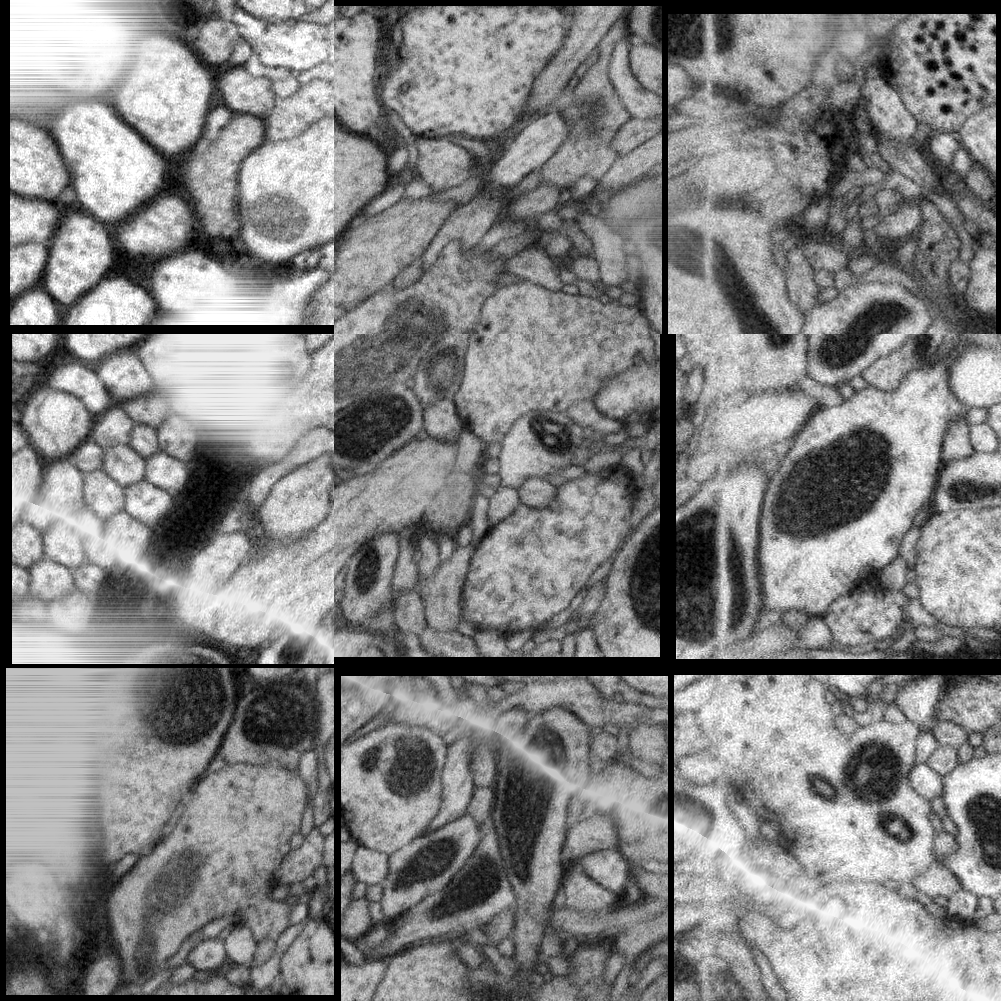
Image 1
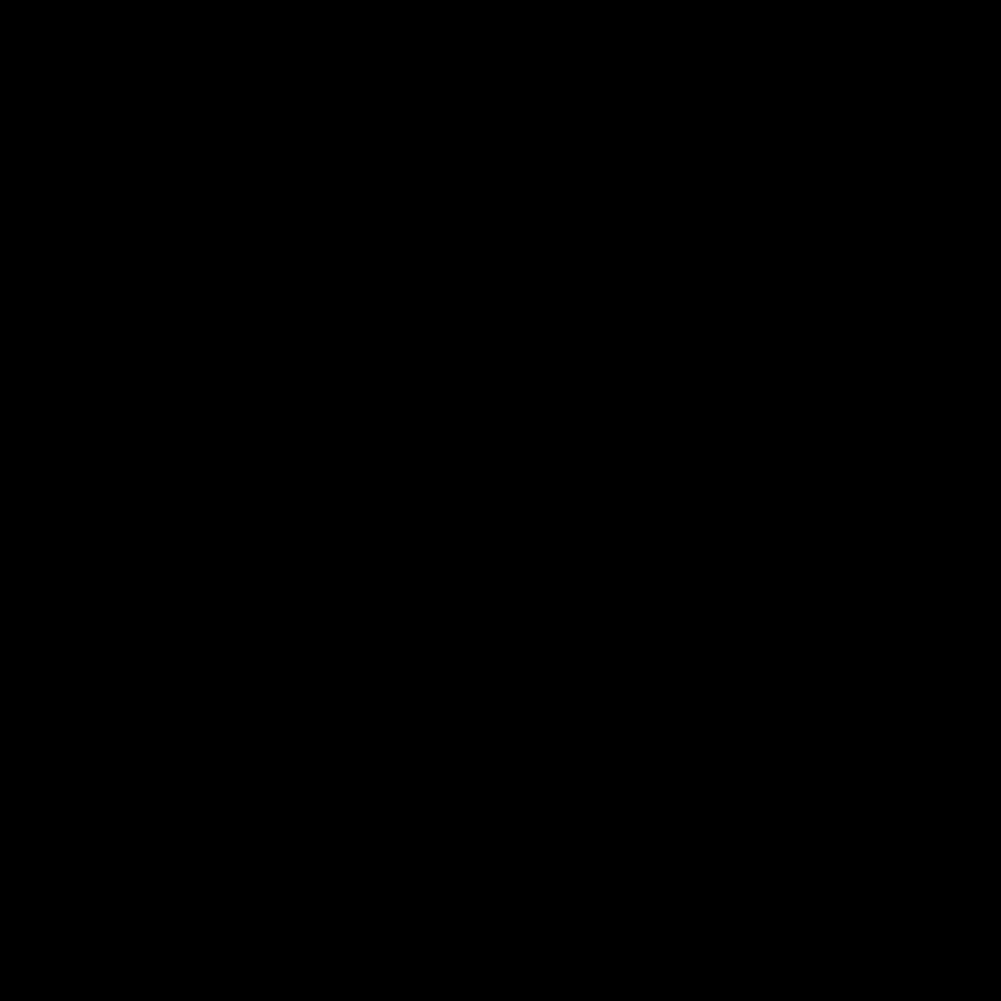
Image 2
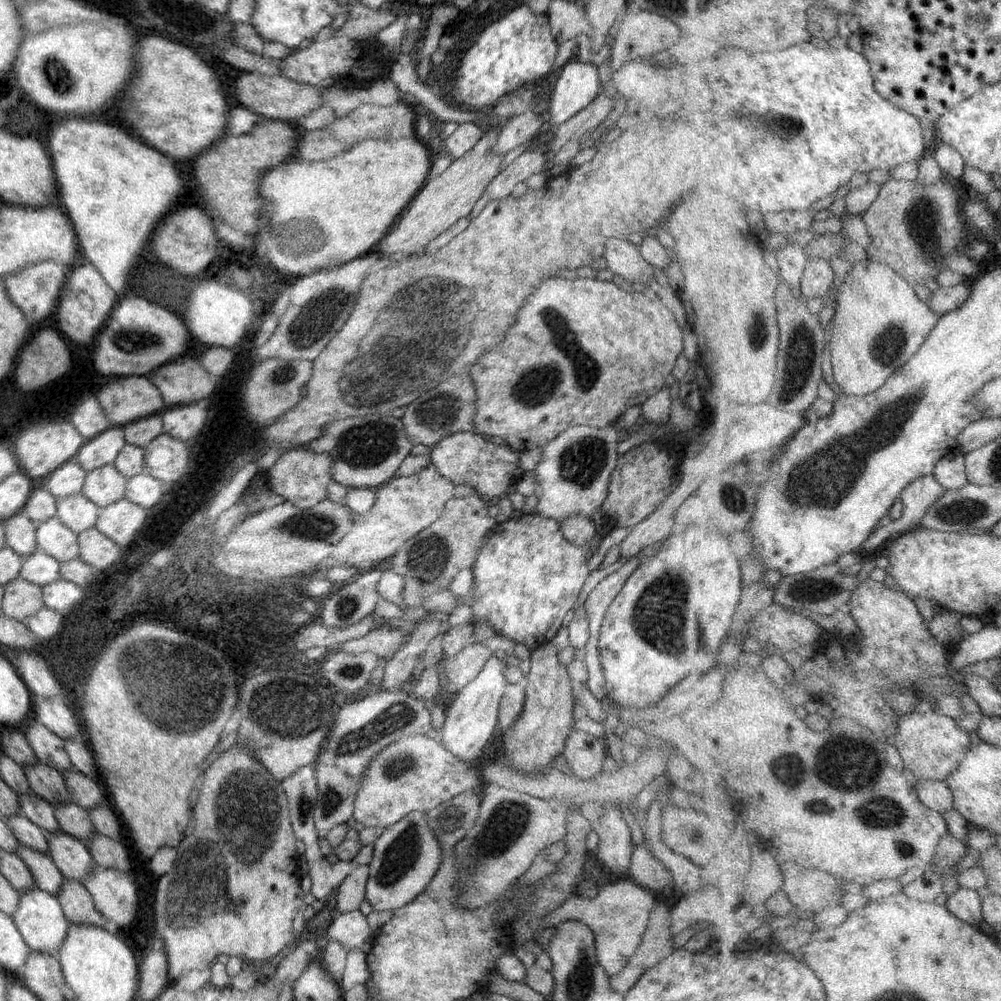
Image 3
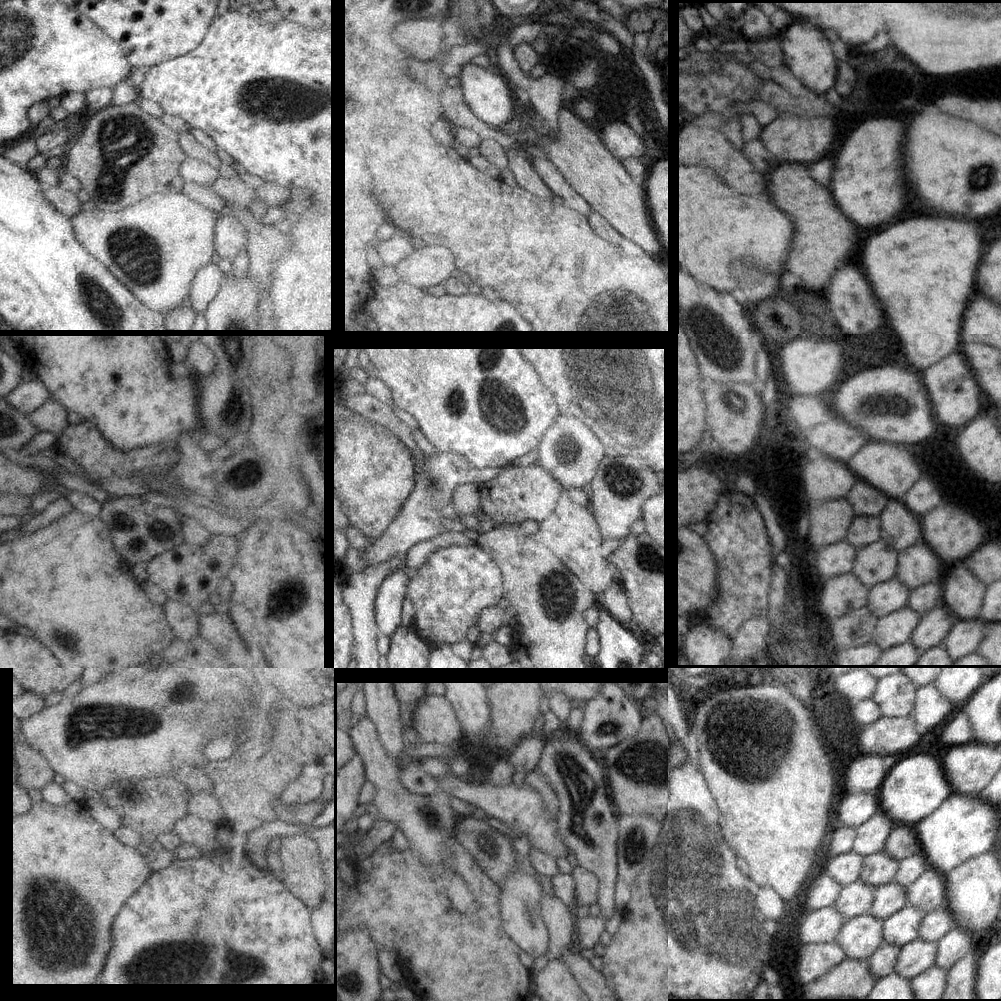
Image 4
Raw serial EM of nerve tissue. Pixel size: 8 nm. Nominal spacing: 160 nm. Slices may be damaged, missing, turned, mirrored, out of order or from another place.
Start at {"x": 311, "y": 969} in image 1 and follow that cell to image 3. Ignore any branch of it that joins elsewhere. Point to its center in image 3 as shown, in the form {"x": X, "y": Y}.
{"x": 315, "y": 993}

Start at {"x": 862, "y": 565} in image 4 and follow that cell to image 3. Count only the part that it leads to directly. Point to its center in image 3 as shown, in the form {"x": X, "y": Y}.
{"x": 102, "y": 485}

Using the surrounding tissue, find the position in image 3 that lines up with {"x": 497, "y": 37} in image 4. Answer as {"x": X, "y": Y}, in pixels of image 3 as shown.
{"x": 587, "y": 24}

